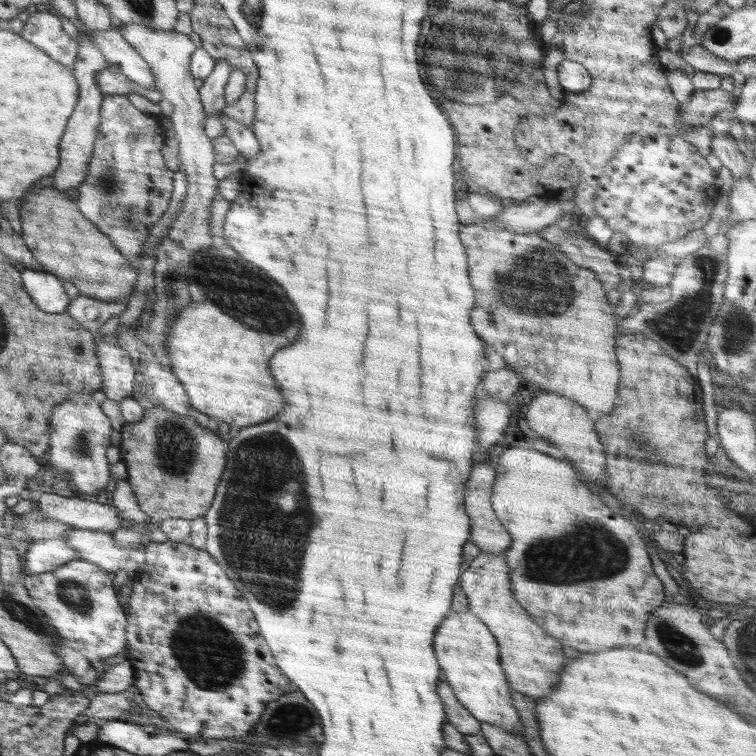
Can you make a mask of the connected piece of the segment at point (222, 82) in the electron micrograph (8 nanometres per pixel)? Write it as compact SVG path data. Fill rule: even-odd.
M219 60L199 89L203 111L207 118L217 114L217 112L222 112L226 106L224 92L232 71L233 69L227 60Z

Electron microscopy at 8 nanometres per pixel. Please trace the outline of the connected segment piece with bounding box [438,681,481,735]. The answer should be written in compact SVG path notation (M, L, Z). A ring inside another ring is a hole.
M438 682L438 694L444 705L445 719L448 723L465 735L480 732L481 722L460 704L448 683Z

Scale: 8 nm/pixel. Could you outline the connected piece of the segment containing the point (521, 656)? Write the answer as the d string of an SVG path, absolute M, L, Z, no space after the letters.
M480 552L480 556L471 560L469 569L461 573L458 584L469 600L469 611L478 616L496 636L500 644L500 664L512 689L538 700L547 697L546 694L554 688L566 658L562 654L562 644L548 636L518 604L504 554Z

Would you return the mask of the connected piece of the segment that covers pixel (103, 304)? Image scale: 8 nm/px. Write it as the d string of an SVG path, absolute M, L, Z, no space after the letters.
M80 294L70 301L65 311L86 330L96 333L108 318L119 316L126 310L127 301L103 301Z

